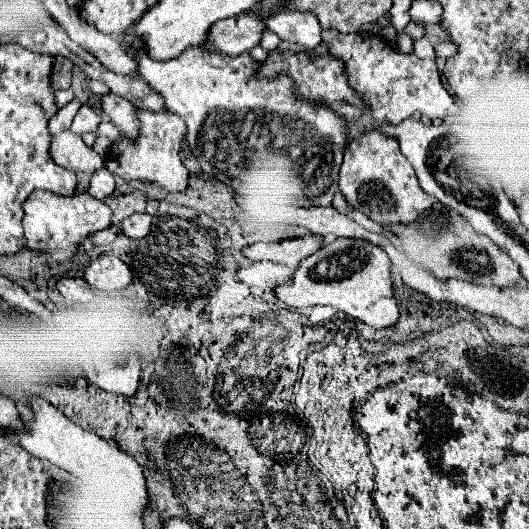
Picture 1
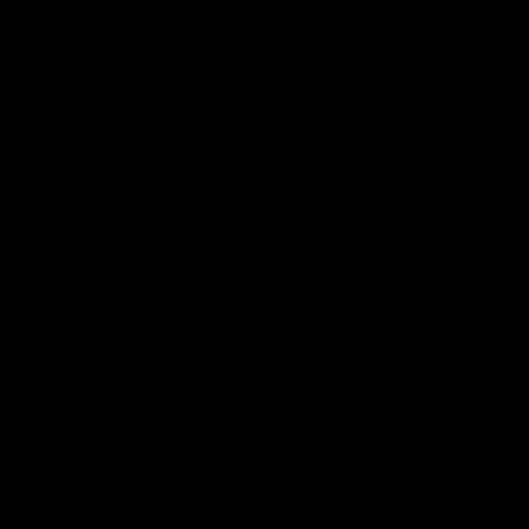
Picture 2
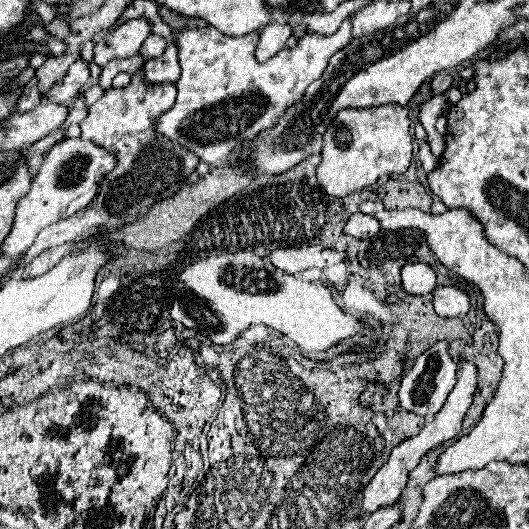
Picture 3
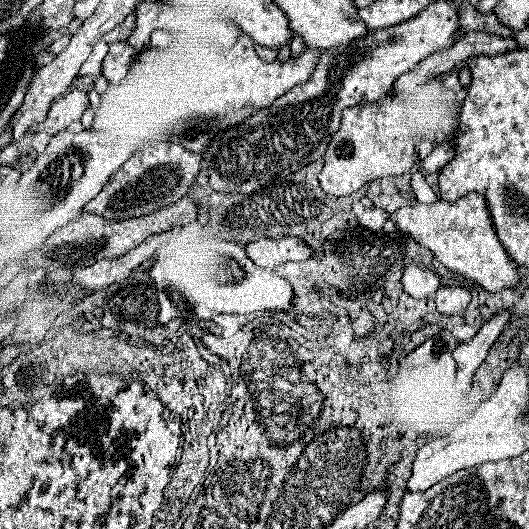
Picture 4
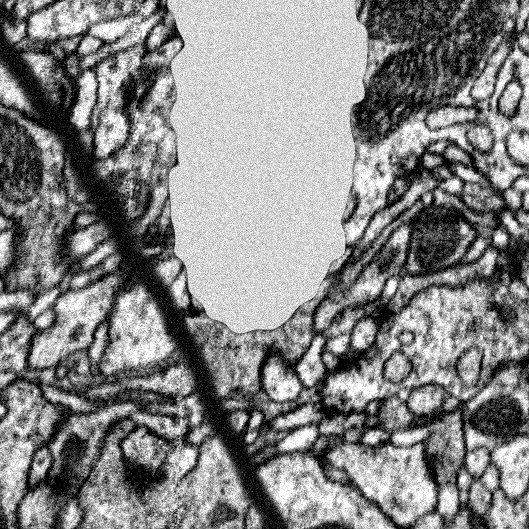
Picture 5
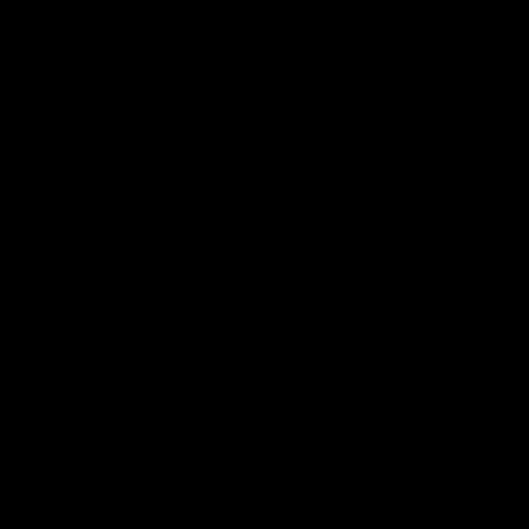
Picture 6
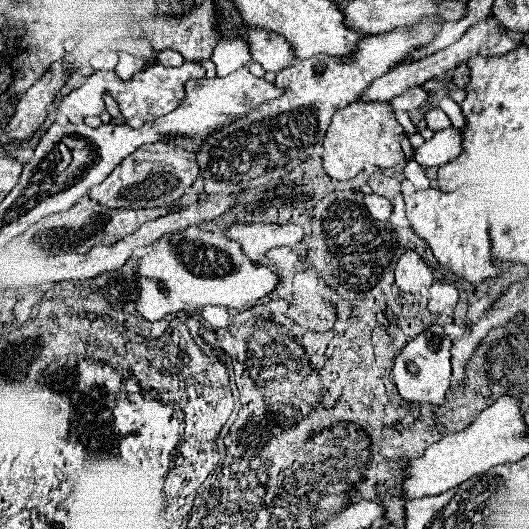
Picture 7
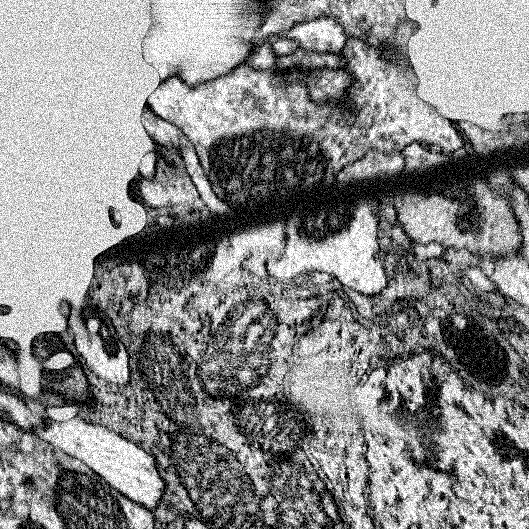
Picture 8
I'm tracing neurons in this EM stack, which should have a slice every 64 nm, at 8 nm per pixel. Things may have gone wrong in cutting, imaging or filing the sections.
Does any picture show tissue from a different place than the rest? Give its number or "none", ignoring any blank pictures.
5

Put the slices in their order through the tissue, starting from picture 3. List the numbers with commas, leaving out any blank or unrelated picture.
3, 4, 7, 1, 8

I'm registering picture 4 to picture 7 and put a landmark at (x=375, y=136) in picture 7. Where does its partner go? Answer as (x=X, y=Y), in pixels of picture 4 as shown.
(x=383, y=141)

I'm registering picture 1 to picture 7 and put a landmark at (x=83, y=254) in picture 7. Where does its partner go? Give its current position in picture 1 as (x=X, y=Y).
(x=440, y=276)

